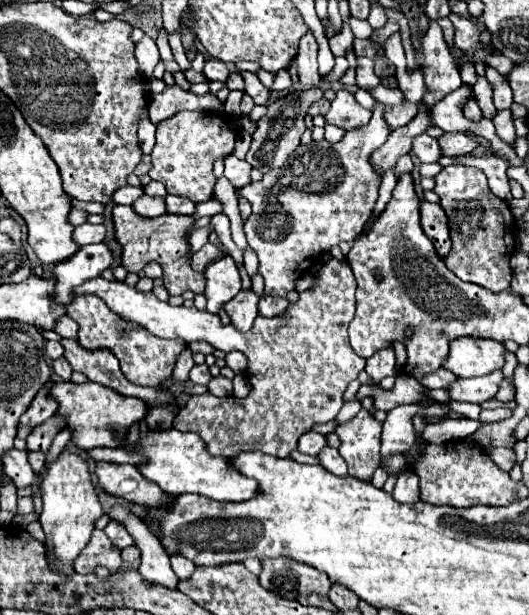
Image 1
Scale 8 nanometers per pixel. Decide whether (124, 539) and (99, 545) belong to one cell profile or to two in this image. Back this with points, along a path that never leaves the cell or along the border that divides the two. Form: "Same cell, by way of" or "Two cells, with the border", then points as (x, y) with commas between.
Two cells, with the border (104, 530), (105, 535), (107, 535), (107, 537), (111, 540), (111, 543), (115, 547), (117, 547), (117, 549), (121, 550)

